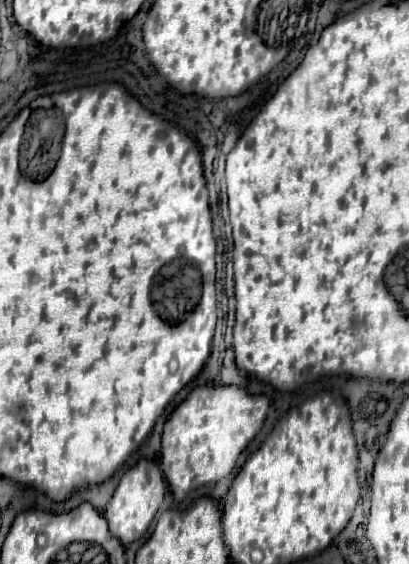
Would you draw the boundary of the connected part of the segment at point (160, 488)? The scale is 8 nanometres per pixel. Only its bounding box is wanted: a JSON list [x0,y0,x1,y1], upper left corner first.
[104,459,166,545]

